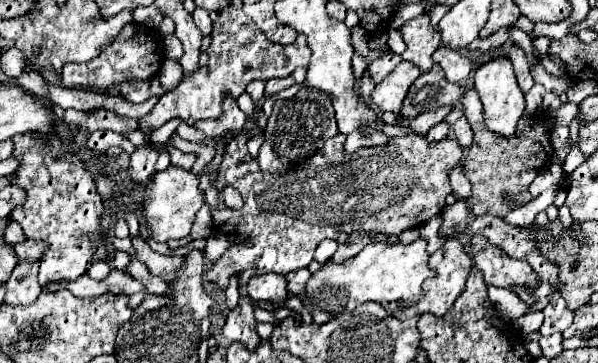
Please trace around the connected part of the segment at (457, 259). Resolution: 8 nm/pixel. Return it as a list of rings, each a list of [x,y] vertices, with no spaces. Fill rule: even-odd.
[[[453,237],[453,239],[447,239],[447,243],[445,243],[443,249],[439,249],[439,251],[435,251],[435,253],[431,255],[429,267],[435,271],[435,275],[429,277],[429,279],[423,283],[423,297],[421,297],[415,305],[407,307],[407,309],[399,309],[395,302],[382,303],[382,306],[390,315],[395,315],[397,319],[419,317],[419,315],[423,315],[423,313],[431,313],[431,315],[435,315],[435,317],[443,317],[443,315],[451,309],[451,305],[455,303],[455,299],[461,295],[461,291],[465,291],[465,279],[467,279],[467,275],[469,275],[469,271],[471,271],[471,267],[473,267],[473,261],[471,261],[471,257],[465,253],[461,241],[459,241],[457,237]]]

